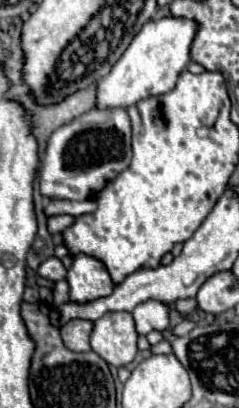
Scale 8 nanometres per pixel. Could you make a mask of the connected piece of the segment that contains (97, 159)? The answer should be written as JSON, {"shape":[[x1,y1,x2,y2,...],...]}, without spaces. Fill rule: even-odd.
{"shape":[[91,108,69,124,57,128,41,160,39,186,47,198,87,200,97,196,131,162,131,124,123,108]]}

